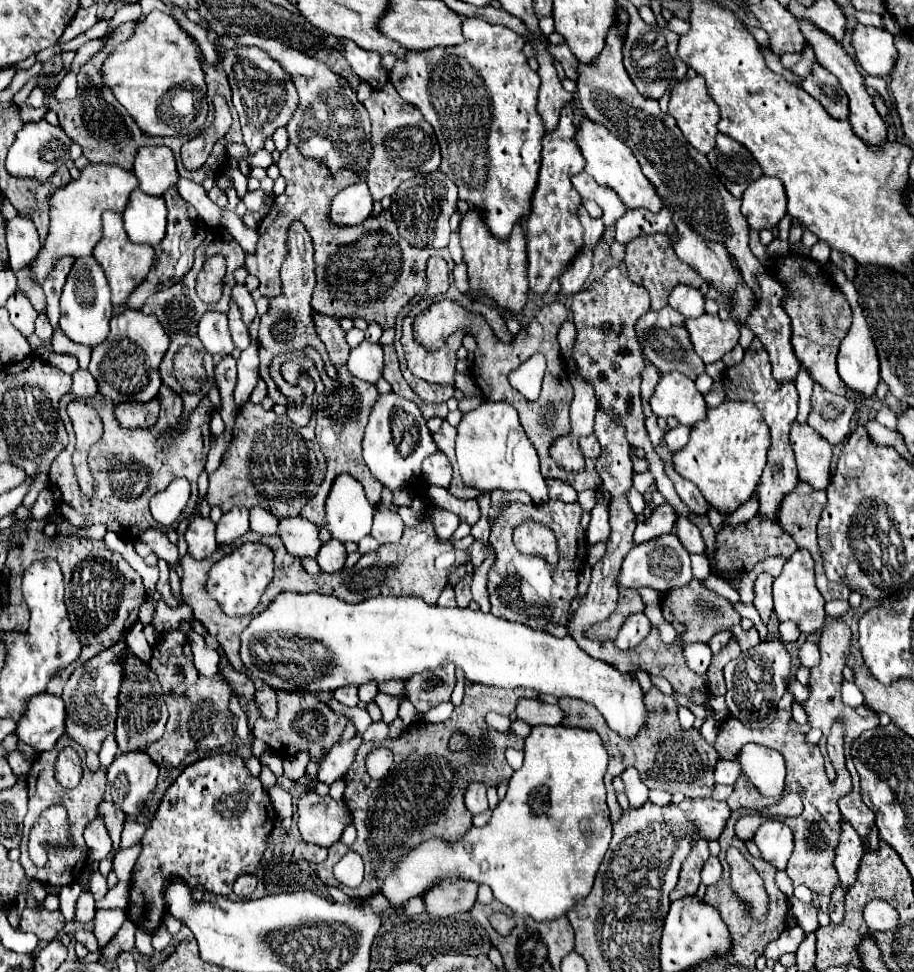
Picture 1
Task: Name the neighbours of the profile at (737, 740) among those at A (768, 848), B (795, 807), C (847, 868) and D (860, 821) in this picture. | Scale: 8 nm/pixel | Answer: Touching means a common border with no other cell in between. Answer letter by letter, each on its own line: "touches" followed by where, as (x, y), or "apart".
A: touches (793, 841)
B: touches (801, 801)
C: touches (835, 851)
D: touches (838, 806)

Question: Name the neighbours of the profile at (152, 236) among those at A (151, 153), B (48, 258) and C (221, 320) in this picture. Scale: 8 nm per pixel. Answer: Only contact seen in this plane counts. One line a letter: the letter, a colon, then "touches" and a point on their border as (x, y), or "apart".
A: touches (149, 194)
B: touches (128, 198)
C: apart

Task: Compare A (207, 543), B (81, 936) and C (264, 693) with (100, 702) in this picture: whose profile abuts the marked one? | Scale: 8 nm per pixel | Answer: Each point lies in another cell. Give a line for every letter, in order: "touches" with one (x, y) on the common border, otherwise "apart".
A: apart
B: apart
C: apart

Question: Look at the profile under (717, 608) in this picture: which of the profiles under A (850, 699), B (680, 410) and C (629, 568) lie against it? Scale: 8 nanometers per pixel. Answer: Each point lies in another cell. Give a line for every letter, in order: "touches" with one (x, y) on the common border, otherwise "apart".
A: apart
B: apart
C: touches (678, 586)

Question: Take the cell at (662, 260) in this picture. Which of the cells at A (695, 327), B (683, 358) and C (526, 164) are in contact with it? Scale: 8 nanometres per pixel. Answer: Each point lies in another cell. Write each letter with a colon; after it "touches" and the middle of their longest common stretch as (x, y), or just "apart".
A: apart
B: touches (660, 308)
C: apart

